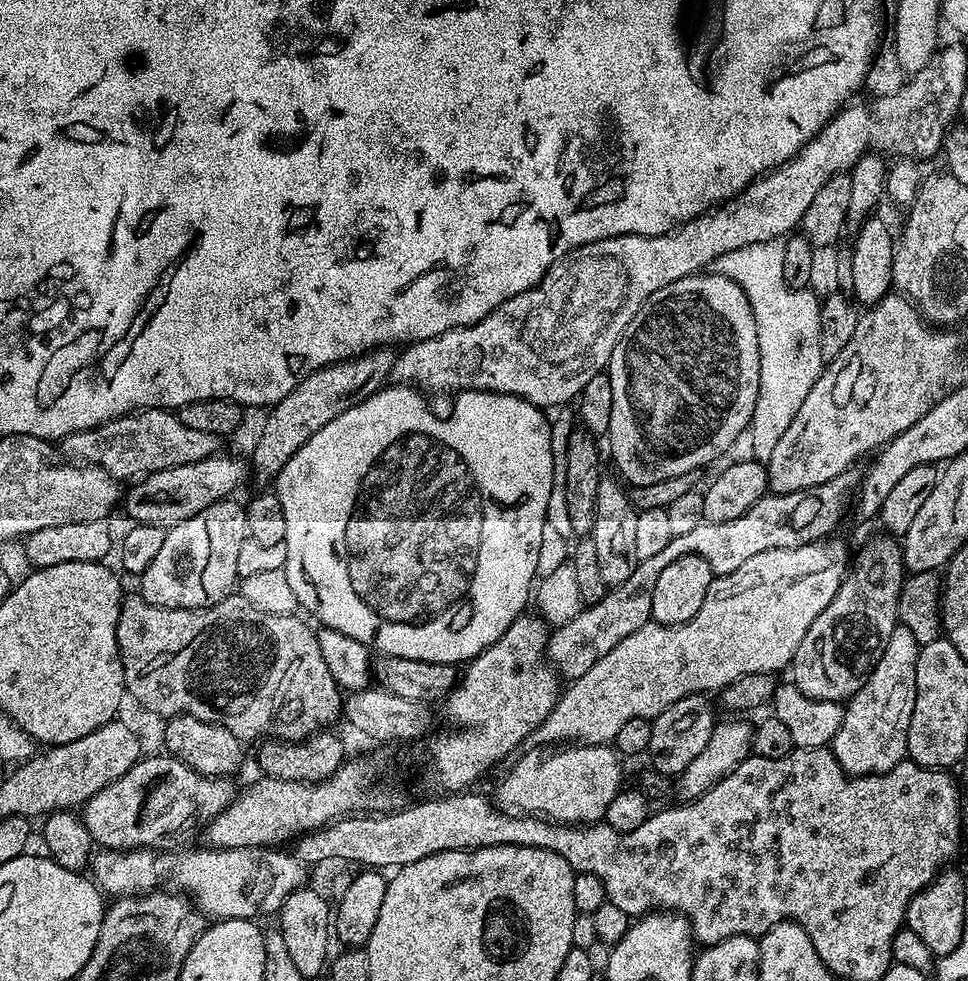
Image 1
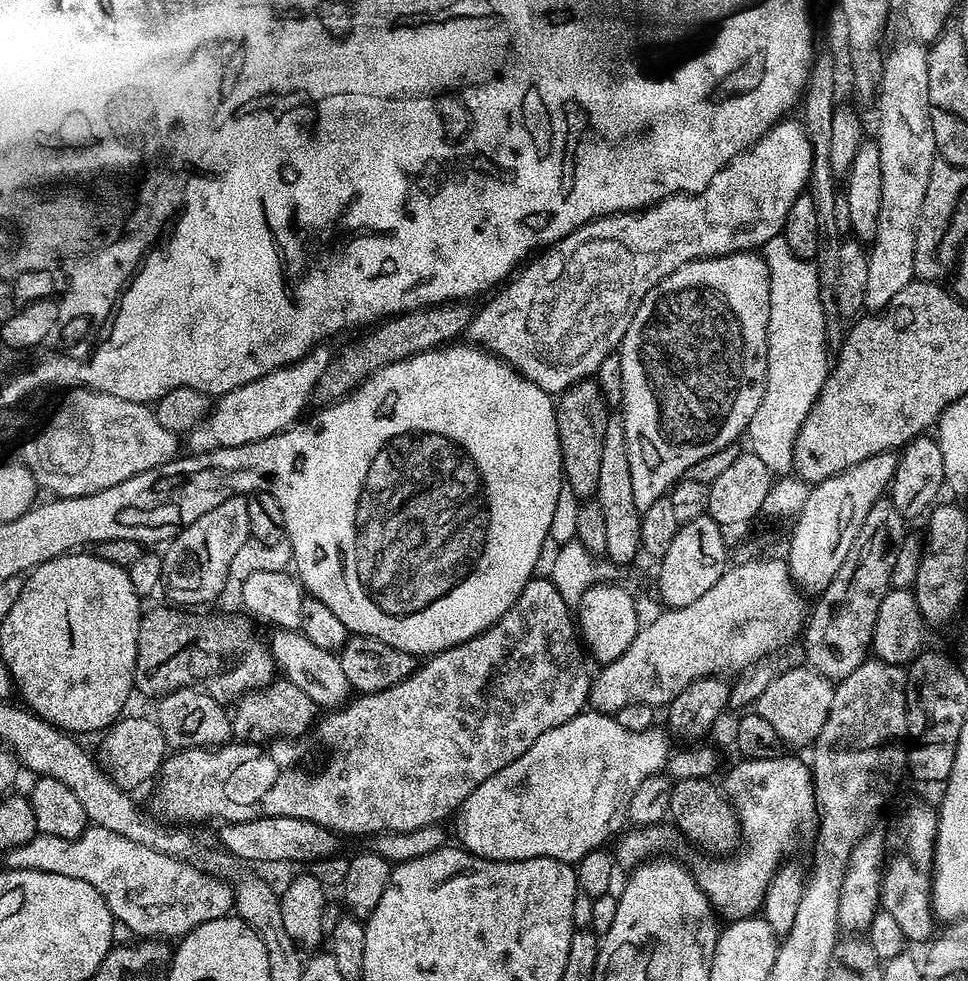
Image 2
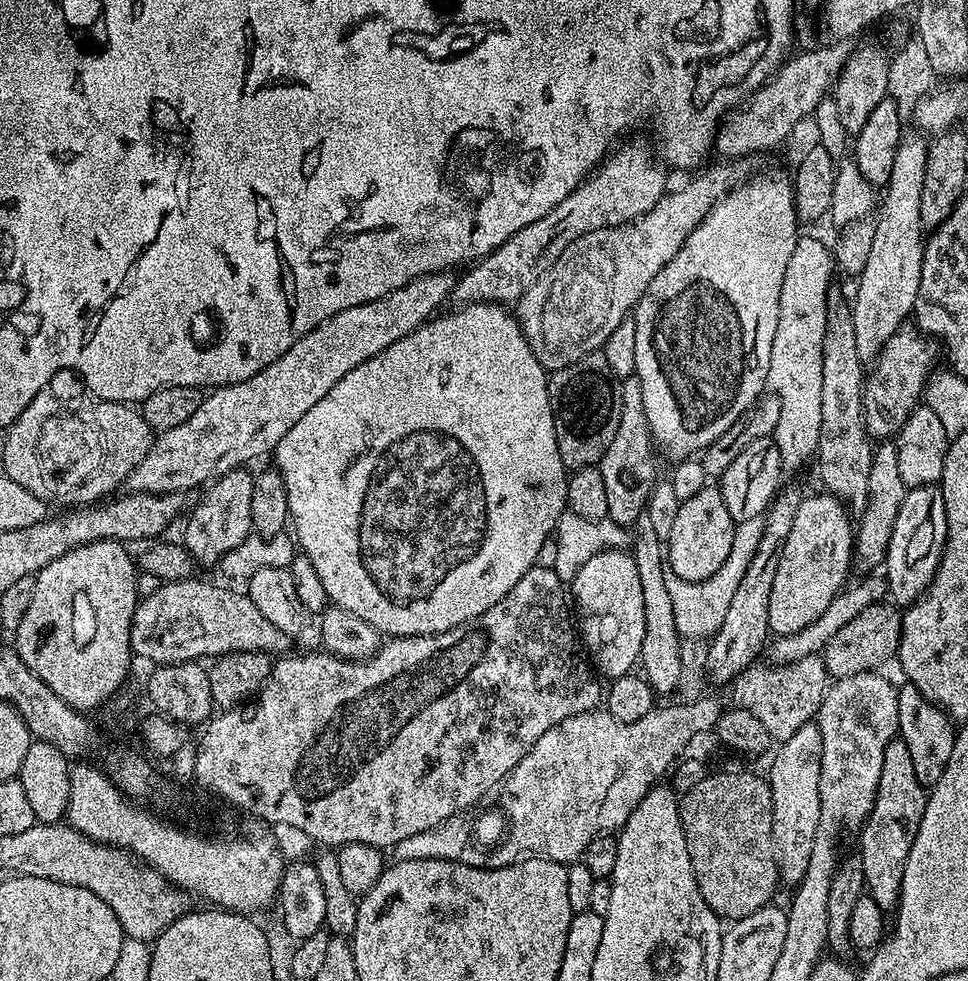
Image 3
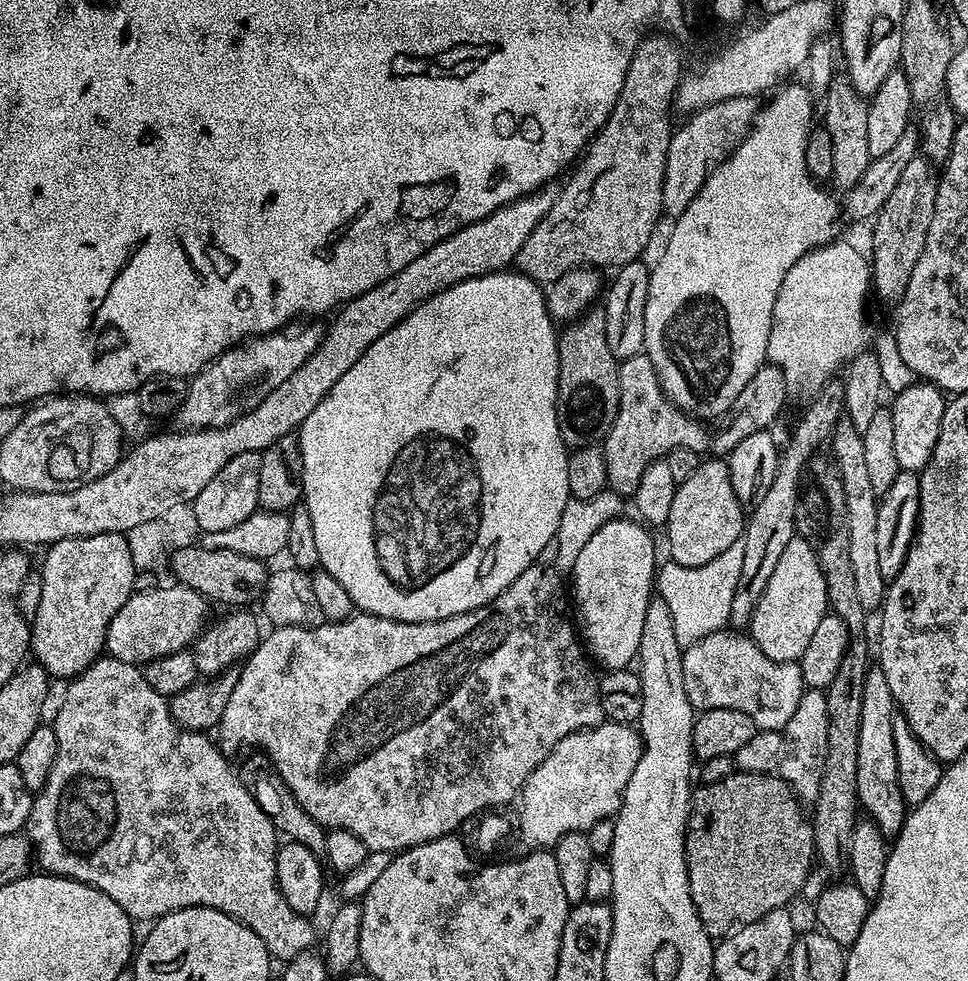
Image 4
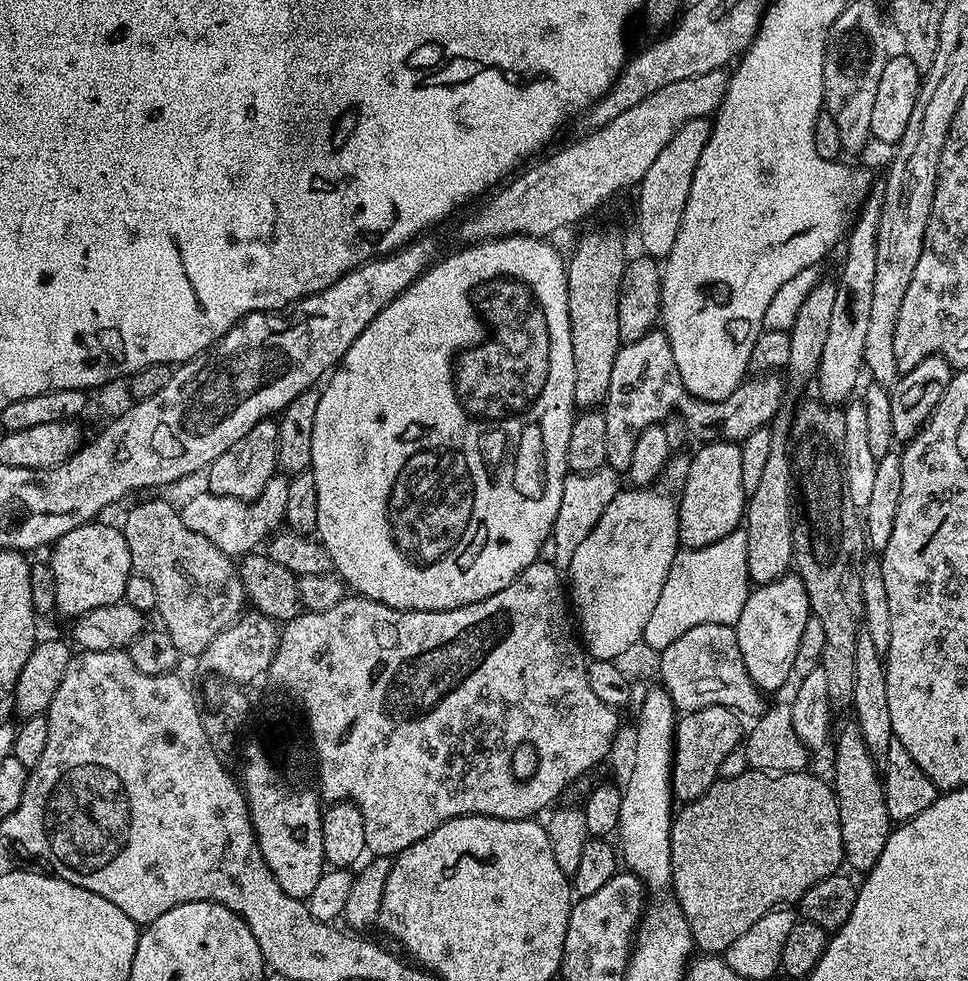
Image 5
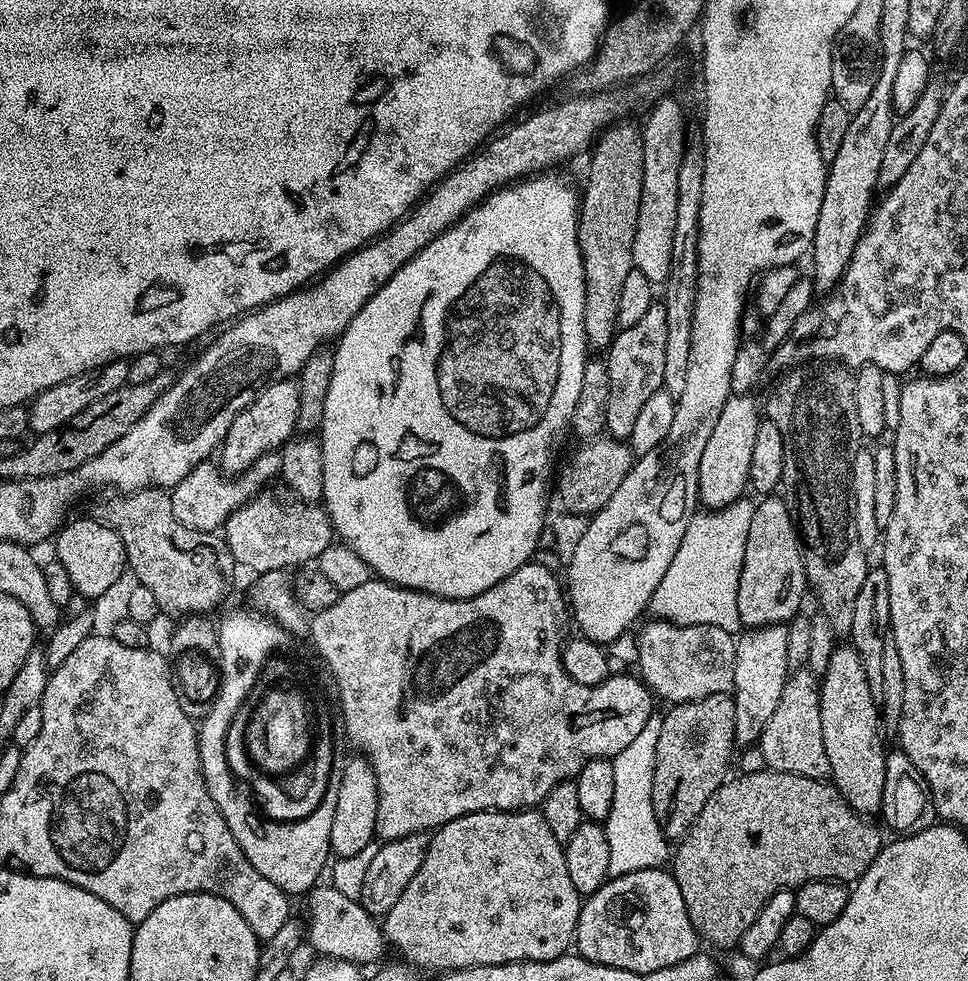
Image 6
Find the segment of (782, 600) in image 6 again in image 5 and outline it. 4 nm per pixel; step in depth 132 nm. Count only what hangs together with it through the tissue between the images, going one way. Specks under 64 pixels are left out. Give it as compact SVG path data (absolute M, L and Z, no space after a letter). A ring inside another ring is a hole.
M780 407L771 422L770 455L758 486L747 497L743 523L748 530L748 579L759 586L789 575L794 564L792 554L792 434L793 409Z

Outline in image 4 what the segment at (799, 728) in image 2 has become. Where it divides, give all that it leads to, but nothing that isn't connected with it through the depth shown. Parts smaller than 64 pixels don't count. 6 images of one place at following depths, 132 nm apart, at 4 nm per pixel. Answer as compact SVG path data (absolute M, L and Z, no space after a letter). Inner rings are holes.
M721 630L703 634L683 649L682 682L693 709L729 708L742 710L761 732L780 732L790 722L806 685L799 663L778 662L766 658L751 635Z

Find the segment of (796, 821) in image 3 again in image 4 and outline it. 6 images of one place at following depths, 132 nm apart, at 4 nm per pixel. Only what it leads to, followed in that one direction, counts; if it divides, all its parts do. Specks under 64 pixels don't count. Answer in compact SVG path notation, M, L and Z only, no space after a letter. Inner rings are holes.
M808 688L798 702L790 722L782 730L784 745L780 754L778 775L791 788L801 805L815 805L818 786L822 782L822 766L828 753L828 707L824 692L818 688Z

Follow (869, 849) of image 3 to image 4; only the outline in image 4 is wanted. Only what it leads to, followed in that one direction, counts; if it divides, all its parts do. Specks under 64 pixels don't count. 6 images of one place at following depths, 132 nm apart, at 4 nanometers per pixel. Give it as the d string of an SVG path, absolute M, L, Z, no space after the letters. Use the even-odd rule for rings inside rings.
M879 666L869 667L862 690L862 714L858 722L858 786L856 799L866 811L867 819L878 826L886 838L902 830L906 805L898 786L898 758L894 750L894 718L898 715L896 700L890 694L886 674Z

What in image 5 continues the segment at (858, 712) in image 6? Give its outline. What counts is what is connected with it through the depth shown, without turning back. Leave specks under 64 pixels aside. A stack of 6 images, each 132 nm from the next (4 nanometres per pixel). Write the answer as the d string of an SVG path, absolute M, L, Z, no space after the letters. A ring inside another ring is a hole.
M848 722L840 741L836 744L836 761L832 764L832 776L847 867L857 868L860 874L867 873L868 869L876 865L878 858L882 858L882 850L886 850L886 842L892 833L894 821L886 810L884 781L877 757L870 754L855 723Z

